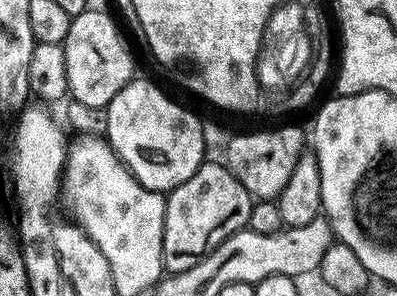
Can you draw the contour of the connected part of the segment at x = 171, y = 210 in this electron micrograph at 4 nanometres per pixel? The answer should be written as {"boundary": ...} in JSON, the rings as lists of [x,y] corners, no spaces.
{"boundary":[[[205,160],[182,184],[178,184],[167,195],[164,204],[164,253],[165,271],[177,274],[189,270],[194,264],[214,252],[218,244],[225,242],[231,234],[245,229],[254,205],[247,188],[219,161]]]}

